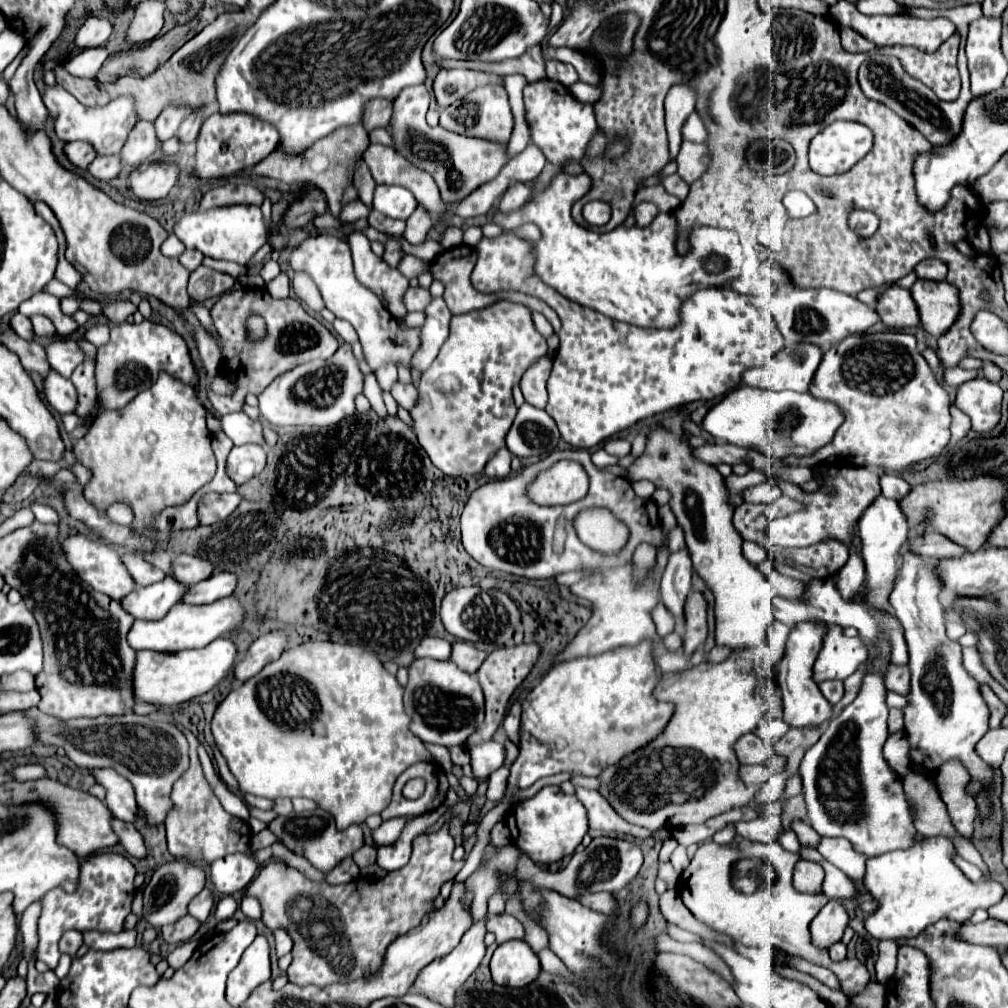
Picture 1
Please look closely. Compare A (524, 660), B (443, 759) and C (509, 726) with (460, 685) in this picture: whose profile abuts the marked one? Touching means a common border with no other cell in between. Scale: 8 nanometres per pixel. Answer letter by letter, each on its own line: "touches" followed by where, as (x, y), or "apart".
A: touches (484, 707)
B: touches (437, 744)
C: apart

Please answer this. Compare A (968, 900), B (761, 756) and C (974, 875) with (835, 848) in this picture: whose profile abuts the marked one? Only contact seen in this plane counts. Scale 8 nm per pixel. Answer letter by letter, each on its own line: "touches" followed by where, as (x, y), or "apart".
A: touches (865, 869)
B: apart
C: apart

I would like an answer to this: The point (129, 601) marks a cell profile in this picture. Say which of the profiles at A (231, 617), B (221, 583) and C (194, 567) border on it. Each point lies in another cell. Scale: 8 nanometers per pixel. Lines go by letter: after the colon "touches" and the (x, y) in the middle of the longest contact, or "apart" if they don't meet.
A: touches (161, 617)
B: touches (184, 594)
C: touches (177, 580)

